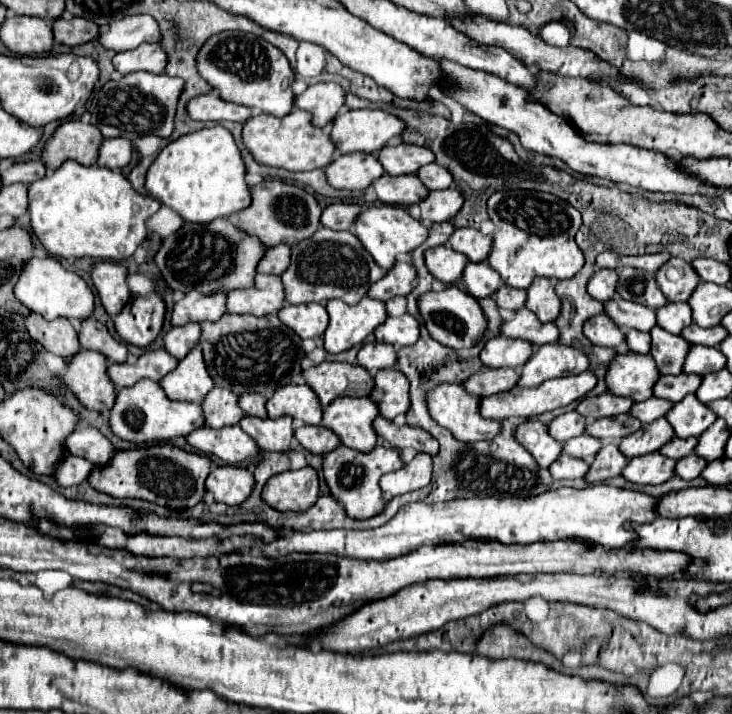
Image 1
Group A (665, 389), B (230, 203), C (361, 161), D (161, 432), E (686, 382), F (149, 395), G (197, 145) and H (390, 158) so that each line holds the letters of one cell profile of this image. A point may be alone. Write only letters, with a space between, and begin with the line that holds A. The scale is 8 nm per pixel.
A E
B G
C
D F
H

